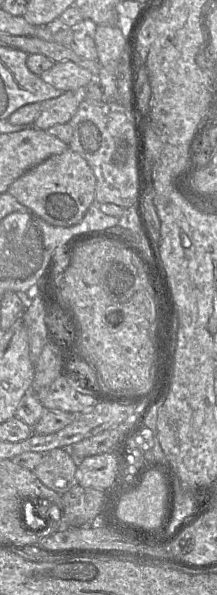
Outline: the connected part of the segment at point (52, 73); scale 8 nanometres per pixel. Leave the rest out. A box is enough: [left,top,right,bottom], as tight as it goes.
[40,61,95,92]

